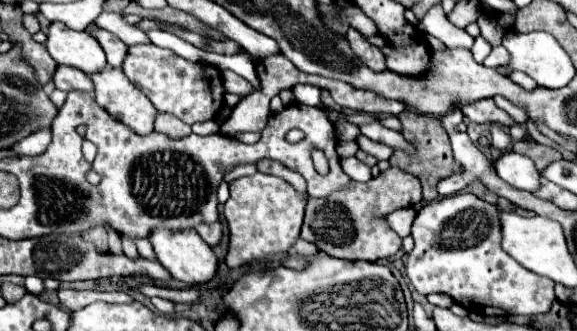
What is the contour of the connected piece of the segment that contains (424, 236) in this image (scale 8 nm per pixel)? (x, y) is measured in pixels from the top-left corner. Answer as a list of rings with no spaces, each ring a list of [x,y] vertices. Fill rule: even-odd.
[[[456,193],[426,203],[412,225],[414,249],[406,273],[418,293],[446,293],[480,315],[540,315],[552,305],[554,283],[520,267],[500,247],[500,211],[472,193]]]

